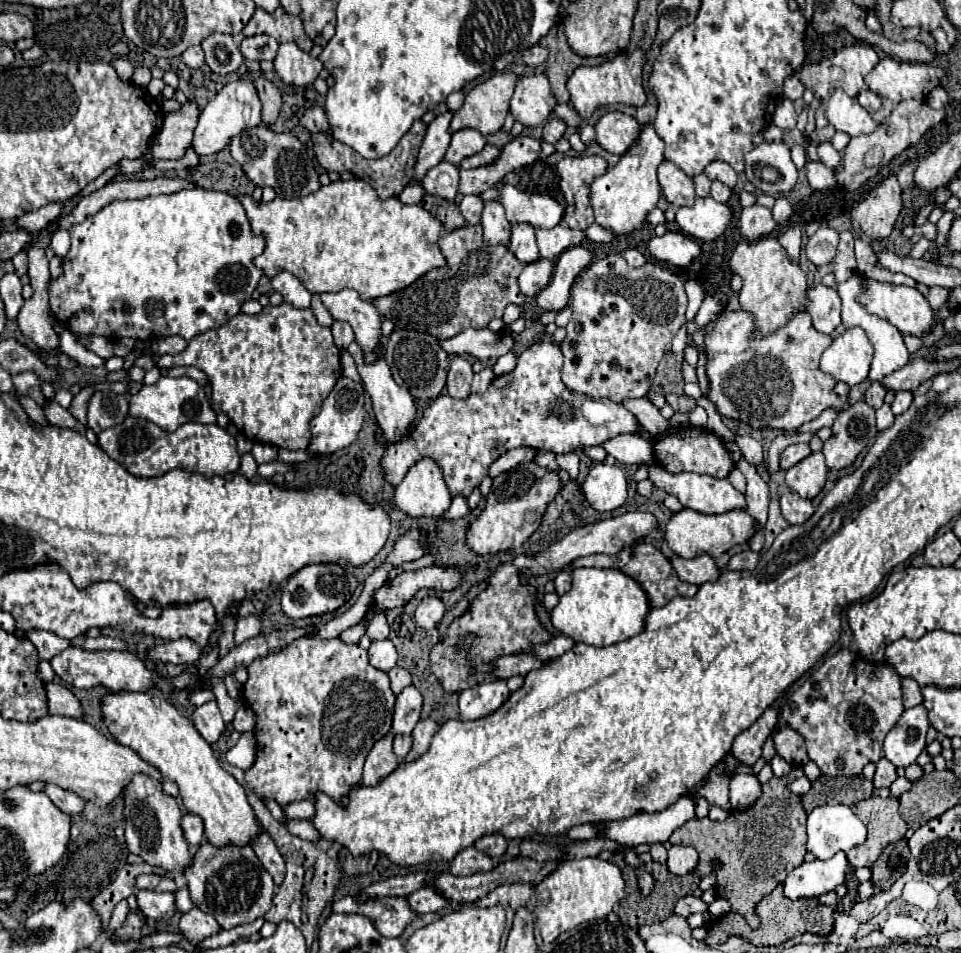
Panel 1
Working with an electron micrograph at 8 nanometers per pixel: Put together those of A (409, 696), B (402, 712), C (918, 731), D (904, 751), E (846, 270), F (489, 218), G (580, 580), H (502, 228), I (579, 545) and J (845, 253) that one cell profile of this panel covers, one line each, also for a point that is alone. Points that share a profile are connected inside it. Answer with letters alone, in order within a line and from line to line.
A B
C D
E J
F H
G
I

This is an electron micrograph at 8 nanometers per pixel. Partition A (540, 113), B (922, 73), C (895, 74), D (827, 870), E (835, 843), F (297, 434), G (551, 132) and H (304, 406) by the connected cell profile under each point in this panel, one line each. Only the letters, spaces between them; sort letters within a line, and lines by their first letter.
A
B C
D
E
F H
G

